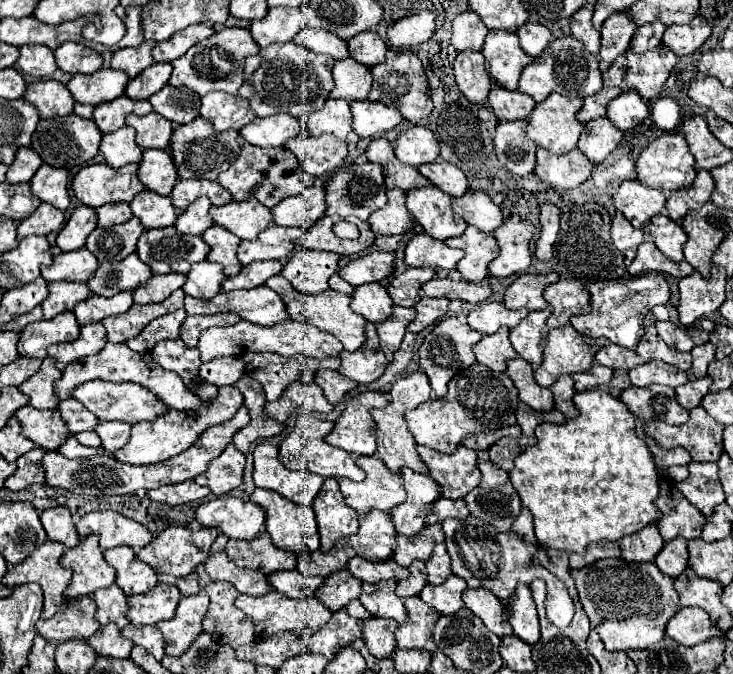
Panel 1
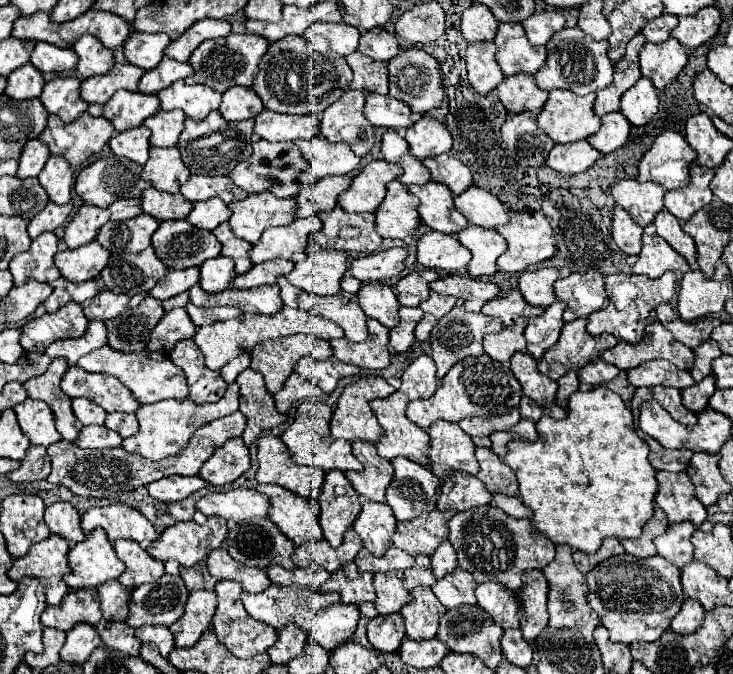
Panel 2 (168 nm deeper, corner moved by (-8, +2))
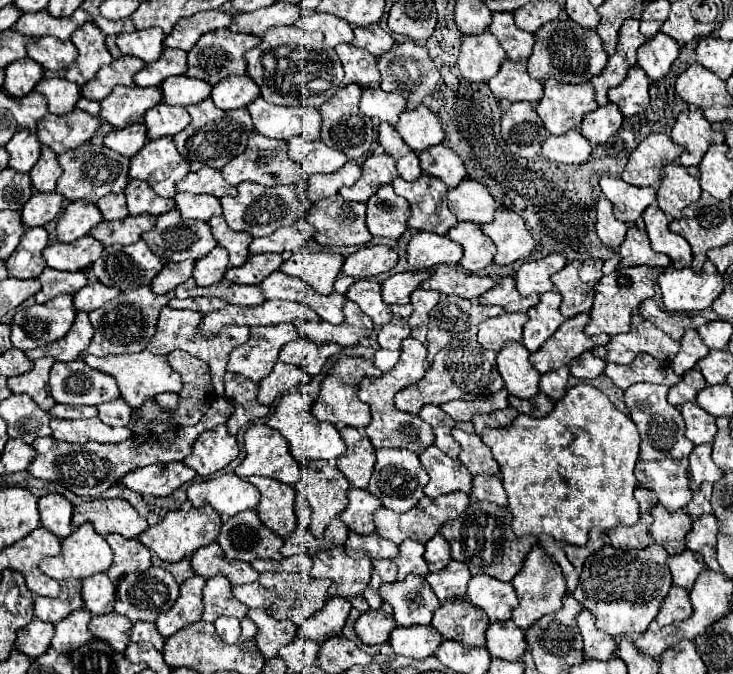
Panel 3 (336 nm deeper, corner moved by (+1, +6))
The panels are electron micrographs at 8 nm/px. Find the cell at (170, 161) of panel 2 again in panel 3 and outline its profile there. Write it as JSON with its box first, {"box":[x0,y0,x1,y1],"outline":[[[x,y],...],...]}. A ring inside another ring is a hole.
{"box":[130,138,190,198],"outline":[[[172,138],[148,140],[130,160],[130,178],[148,182],[160,196],[174,198],[176,182],[184,180],[190,164],[178,154]]]}

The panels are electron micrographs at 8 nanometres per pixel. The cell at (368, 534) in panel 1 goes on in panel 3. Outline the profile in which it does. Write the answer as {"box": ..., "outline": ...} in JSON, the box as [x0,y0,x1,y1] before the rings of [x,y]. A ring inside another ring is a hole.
{"box":[340,488,382,534],"outline":[[[350,488],[348,490],[348,506],[340,512],[340,520],[358,534],[372,534],[374,532],[374,510],[382,504],[378,498],[374,498],[368,490],[362,488]]]}

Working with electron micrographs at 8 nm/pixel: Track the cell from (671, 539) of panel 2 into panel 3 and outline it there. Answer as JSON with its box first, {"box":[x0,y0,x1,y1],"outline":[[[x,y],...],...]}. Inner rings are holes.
{"box":[650,502,692,554],"outline":[[[658,502],[650,508],[650,516],[654,518],[650,534],[656,538],[656,544],[664,546],[670,554],[680,554],[684,550],[684,538],[692,526],[692,518],[686,510],[670,512]]]}

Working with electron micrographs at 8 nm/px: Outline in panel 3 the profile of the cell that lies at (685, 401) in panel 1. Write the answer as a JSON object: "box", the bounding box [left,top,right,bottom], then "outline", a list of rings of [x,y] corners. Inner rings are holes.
{"box":[668,368,706,408],"outline":[[[692,368],[692,370],[688,370],[688,372],[682,376],[682,380],[680,380],[676,386],[670,388],[670,392],[668,392],[668,402],[670,402],[674,408],[680,408],[680,406],[686,404],[686,402],[696,402],[696,396],[698,396],[698,392],[700,392],[702,388],[706,388],[706,382],[704,382],[702,374],[700,374],[696,368]]]}

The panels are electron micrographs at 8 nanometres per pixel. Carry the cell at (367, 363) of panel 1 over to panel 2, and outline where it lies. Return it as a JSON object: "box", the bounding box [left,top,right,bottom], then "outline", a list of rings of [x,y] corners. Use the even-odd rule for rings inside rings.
{"box":[329,318,391,370],"outline":[[[373,318],[367,320],[367,326],[369,326],[369,338],[365,342],[355,344],[347,338],[329,342],[333,346],[333,356],[361,370],[383,370],[391,364],[391,354],[387,348],[389,328]]]}

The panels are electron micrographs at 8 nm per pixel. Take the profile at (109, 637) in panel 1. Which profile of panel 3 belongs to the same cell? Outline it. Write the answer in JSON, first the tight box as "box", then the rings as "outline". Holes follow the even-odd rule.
{"box":[90,612,132,652],"outline":[[[110,612],[106,616],[92,616],[90,630],[96,638],[108,642],[114,650],[124,652],[130,642],[130,628],[132,622],[126,616]]]}

